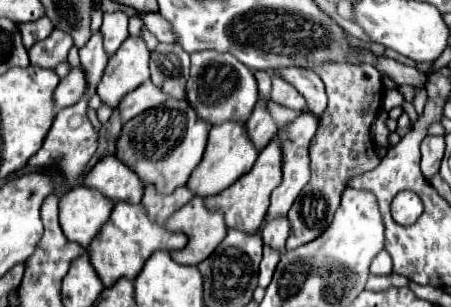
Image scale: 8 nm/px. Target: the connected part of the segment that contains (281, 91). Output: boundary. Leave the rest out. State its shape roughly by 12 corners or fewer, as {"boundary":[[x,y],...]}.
{"boundary":[[272,75],[272,101],[306,109],[306,99],[290,83]]}

